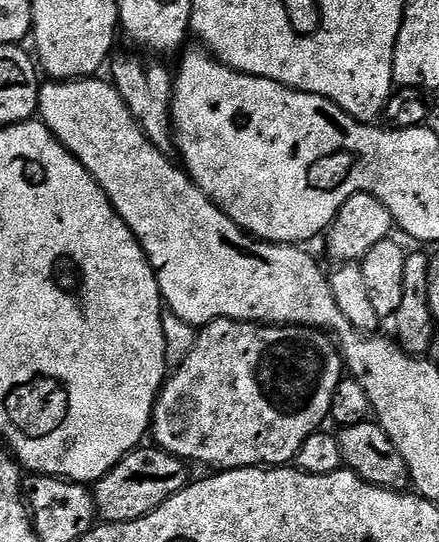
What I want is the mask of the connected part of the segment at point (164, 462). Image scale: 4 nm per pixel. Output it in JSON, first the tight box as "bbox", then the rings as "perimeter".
{"bbox":[93,445,192,523],"perimeter":[[[157,445],[146,446],[129,451],[103,479],[93,484],[94,504],[98,506],[98,519],[102,523],[127,523],[143,519],[191,482],[192,476],[186,472],[187,460],[178,459]]]}

